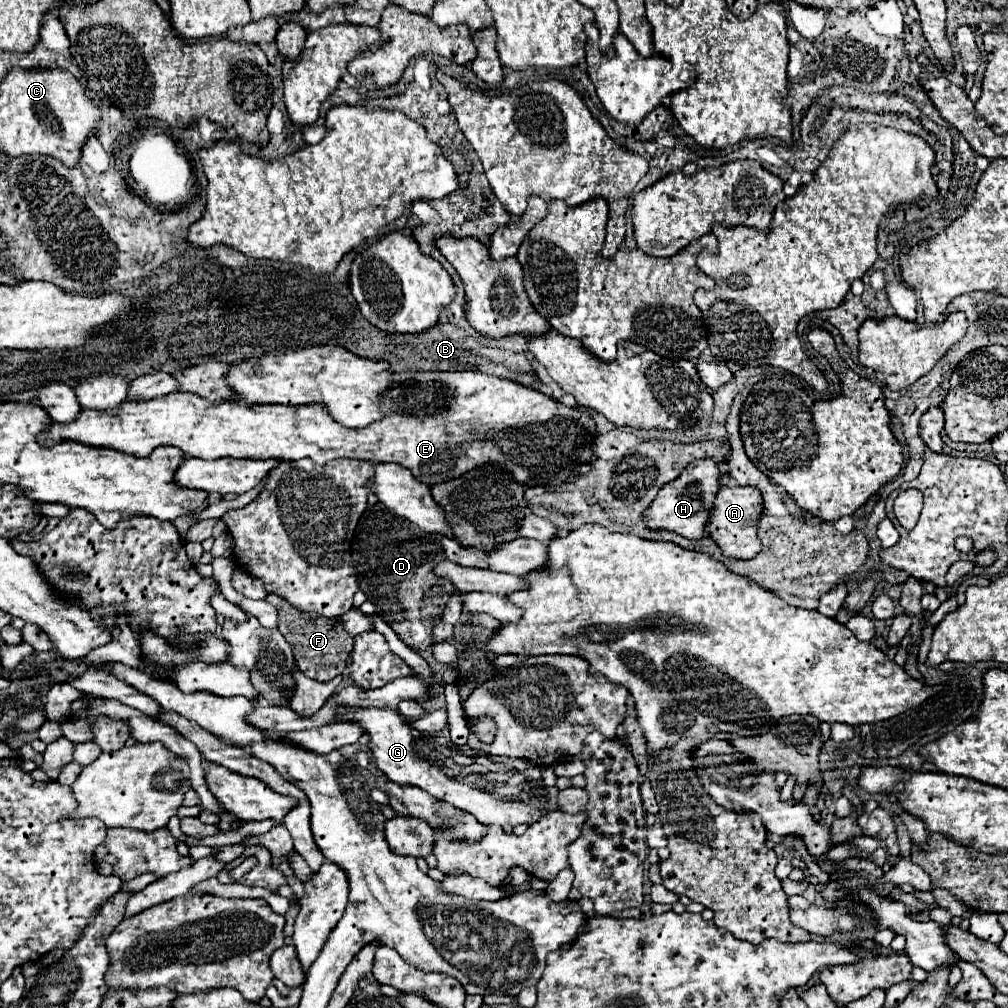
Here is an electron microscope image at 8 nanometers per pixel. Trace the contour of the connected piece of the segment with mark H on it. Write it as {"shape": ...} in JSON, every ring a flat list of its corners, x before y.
{"shape":[[714,458,692,462,690,466,684,468,684,472,676,480,672,480,658,492,658,496,654,498,650,508,644,512,646,526,672,530,672,532,676,532,684,538,690,538,690,540,702,538,704,528,710,518,710,510,714,506,714,498,722,486,720,484,722,476,724,476,724,472,720,472,720,464]]}

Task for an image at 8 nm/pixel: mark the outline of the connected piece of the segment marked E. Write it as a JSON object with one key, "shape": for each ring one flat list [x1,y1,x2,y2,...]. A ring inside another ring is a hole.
{"shape":[[464,370,464,372,416,372,410,380,398,384,398,386,392,386,388,388,382,396,380,396,380,408,382,408,382,414,384,418,366,426,366,428,346,428,346,426,340,426,336,424,336,420,328,414,328,410,322,406,322,404,306,404,306,406,282,406,282,404,254,404,254,406,246,406,242,404,240,400,224,400,224,402,212,402,212,404,206,404,204,398,200,398,198,394,184,394,184,392,172,392,172,394,166,394,166,396,160,396,160,398,154,398,154,400,148,400,148,402,134,402,130,398,126,398,122,402,122,406,116,410,116,412,96,412,96,410,84,410,82,416,78,416,78,420,74,420,74,424,58,424,58,422,52,422,50,426,50,432,44,432,40,436,40,444,48,442,48,440,74,440,74,442,82,442,82,444,90,444,90,446,104,446,104,448,114,448,114,450,120,450,120,452,128,452,128,454,134,454,134,456,148,456,156,446,176,446,180,448,186,456,196,456,196,458,204,458,204,460,214,460,214,458,224,458,224,456,230,456,230,458,256,458,256,460,266,460,266,458,278,458,278,460,300,460,300,458,310,458,312,462,316,464,326,464,330,460,336,460,336,458,356,458,356,460,368,460,368,462,396,462,404,468,408,468,412,472,412,476,428,486,434,486,434,484,440,484,440,482,448,482,448,480,454,480,458,476,464,476,476,468,482,468,486,464,496,464,500,468,504,468,514,482,518,484,524,484,528,488,534,488,534,486,542,486,546,490,564,490,566,484,572,484,574,476,578,474,578,466,590,466,594,462,594,440,596,440,596,422,592,418,592,414,588,414,586,410,580,410,580,408,568,408,564,406,562,402,538,392,538,390,532,390,532,388,526,388,526,386,520,386,520,384,514,384,512,380,504,380,504,378,496,378,496,376,490,376,490,374,484,374,484,372,474,372,474,370]]}

